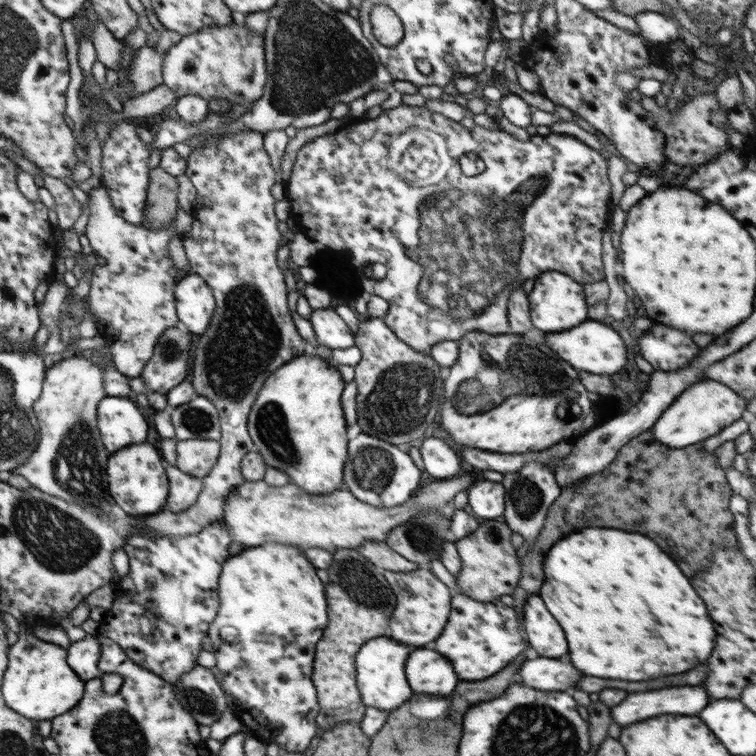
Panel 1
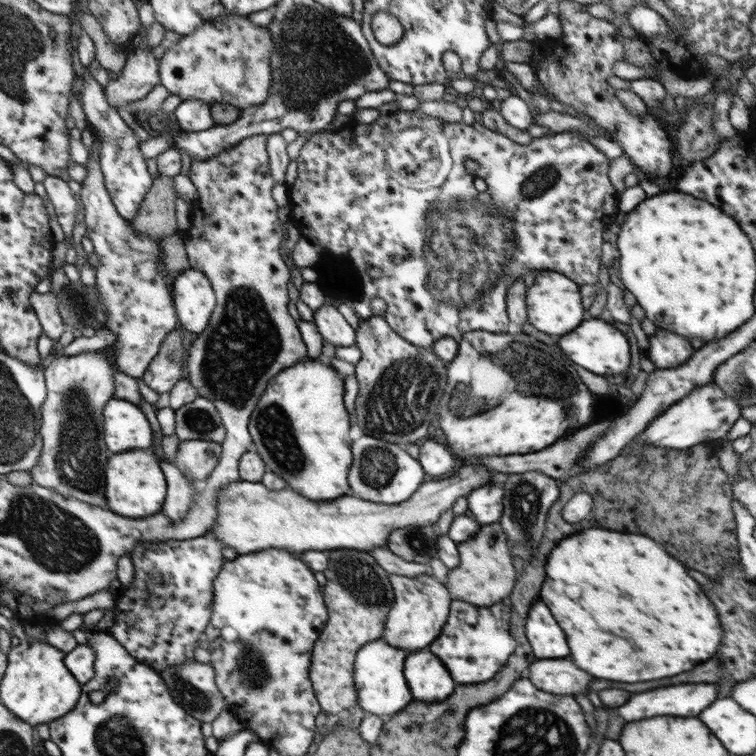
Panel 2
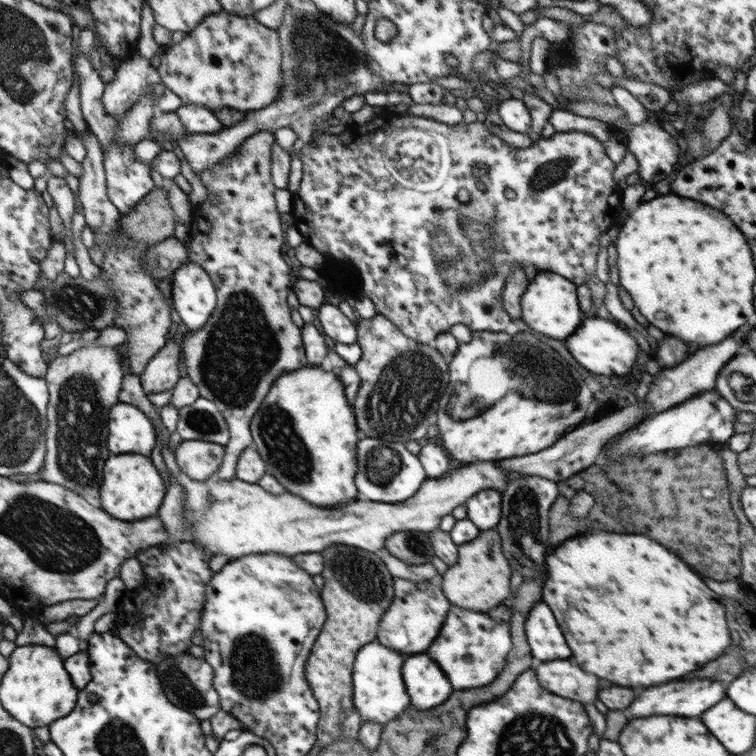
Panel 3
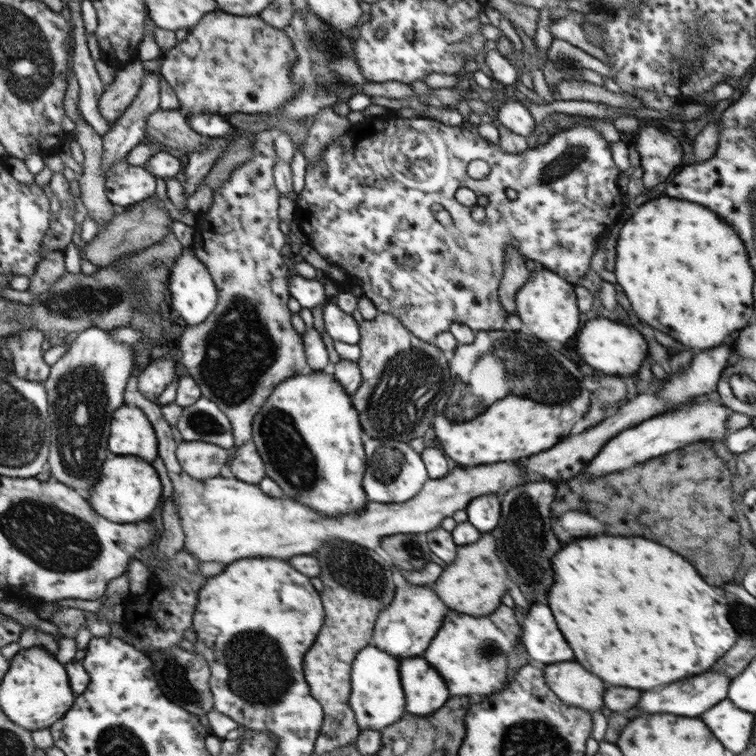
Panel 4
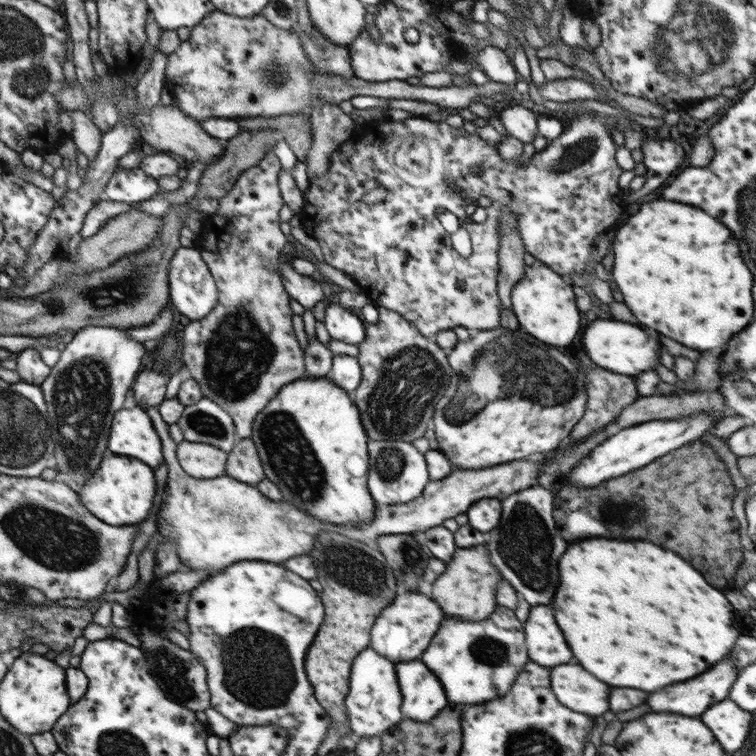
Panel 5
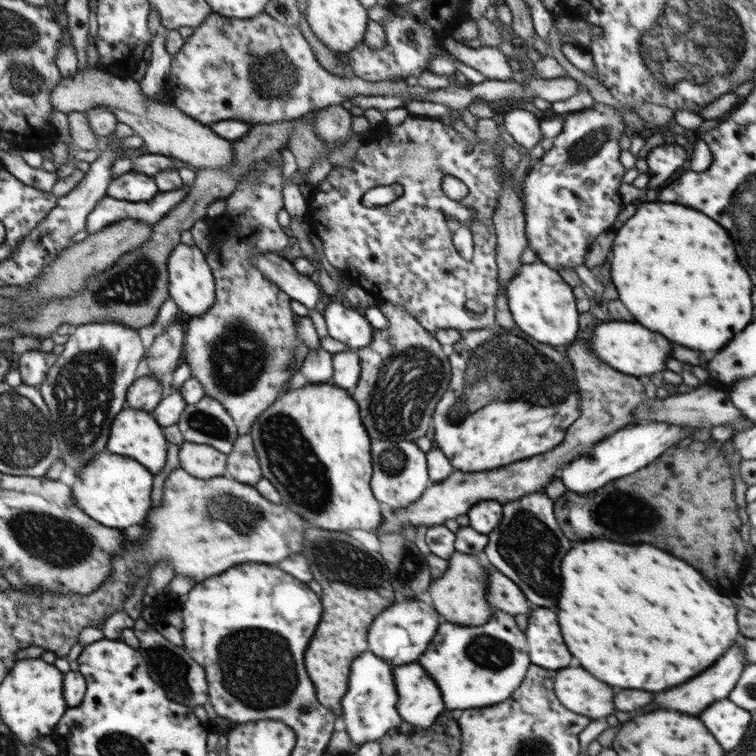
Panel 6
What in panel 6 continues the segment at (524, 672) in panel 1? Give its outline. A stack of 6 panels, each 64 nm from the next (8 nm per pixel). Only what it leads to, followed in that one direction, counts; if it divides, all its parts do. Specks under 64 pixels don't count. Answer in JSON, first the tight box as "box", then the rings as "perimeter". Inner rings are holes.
{"box":[554,668,614,720],"perimeter":[[[560,668],[556,672],[554,690],[567,710],[592,720],[600,720],[614,710],[614,690],[584,668]]]}

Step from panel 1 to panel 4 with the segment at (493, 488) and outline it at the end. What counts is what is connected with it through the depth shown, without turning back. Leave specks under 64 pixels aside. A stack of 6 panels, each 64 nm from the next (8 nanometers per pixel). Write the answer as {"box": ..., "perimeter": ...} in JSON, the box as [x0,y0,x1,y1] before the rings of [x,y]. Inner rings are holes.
{"box":[465,494,501,533],"perimeter":[[[482,494],[472,499],[465,508],[468,522],[476,527],[481,533],[490,533],[499,523],[501,516],[501,499],[498,500],[494,494]]]}

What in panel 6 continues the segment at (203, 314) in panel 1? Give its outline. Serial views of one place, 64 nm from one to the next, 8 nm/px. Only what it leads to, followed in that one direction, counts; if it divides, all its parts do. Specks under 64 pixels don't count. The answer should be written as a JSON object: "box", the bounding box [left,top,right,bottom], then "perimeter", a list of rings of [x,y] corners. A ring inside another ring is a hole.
{"box":[167,244,214,316],"perimeter":[[[180,244],[175,246],[167,262],[169,272],[169,292],[170,298],[174,300],[176,306],[188,316],[202,316],[204,312],[210,310],[214,304],[214,278],[212,272],[204,260],[204,254],[198,250],[196,245]]]}

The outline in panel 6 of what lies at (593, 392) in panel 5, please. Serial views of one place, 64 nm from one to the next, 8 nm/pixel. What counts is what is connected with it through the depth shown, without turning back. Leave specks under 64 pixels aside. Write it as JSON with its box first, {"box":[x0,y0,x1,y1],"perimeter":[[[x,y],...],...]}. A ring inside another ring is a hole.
{"box":[376,341,646,534],"perimeter":[[[588,341],[578,342],[568,348],[568,358],[574,364],[580,398],[582,398],[582,414],[580,420],[576,420],[564,438],[564,444],[560,448],[554,448],[552,452],[546,452],[544,456],[532,456],[530,460],[520,460],[508,466],[502,466],[498,470],[488,472],[452,472],[448,478],[439,483],[432,483],[422,496],[404,508],[383,508],[382,523],[376,527],[376,534],[382,532],[402,532],[406,524],[412,526],[444,525],[447,520],[455,519],[460,514],[468,514],[471,506],[480,500],[498,500],[500,504],[506,504],[514,498],[520,498],[524,494],[534,490],[542,490],[546,482],[558,475],[558,470],[574,460],[574,455],[580,453],[584,447],[594,446],[608,436],[608,433],[624,429],[636,424],[634,408],[646,400],[644,384],[646,380],[624,376],[620,372],[610,368],[608,364],[602,364],[596,354],[592,352]]]}

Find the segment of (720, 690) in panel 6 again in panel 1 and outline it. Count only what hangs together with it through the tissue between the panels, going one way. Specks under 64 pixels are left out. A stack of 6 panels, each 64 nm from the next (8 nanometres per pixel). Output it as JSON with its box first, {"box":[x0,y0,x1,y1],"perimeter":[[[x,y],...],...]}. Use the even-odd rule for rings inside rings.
{"box":[612,686,708,726],"perimeter":[[[698,686],[636,692],[612,708],[612,720],[628,726],[660,714],[698,714],[706,704],[708,696]]]}

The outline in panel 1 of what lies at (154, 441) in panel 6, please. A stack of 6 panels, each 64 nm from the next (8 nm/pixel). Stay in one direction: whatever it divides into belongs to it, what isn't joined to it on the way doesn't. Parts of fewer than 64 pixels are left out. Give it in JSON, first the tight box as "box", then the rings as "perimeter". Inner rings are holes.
{"box":[96,395,148,453],"perimeter":[[[106,395],[106,398],[100,400],[99,410],[96,420],[99,421],[104,448],[108,452],[113,453],[146,441],[148,422],[144,420],[132,398]]]}

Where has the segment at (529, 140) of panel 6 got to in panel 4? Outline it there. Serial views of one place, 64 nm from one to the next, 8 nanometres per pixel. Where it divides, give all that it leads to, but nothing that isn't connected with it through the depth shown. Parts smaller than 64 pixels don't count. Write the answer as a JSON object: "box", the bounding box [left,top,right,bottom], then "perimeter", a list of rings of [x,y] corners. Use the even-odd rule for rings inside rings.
{"box":[492,101,534,138],"perimeter":[[[500,101],[492,110],[499,122],[511,132],[527,138],[534,131],[533,117],[520,101]]]}

